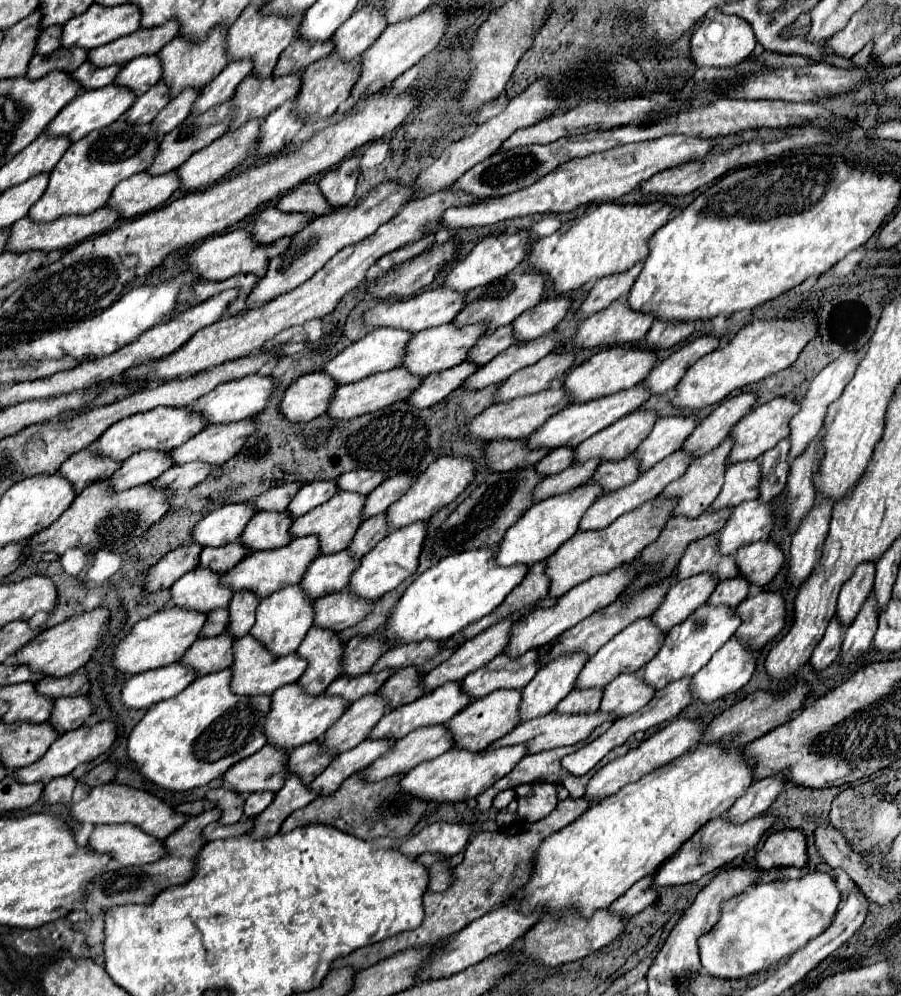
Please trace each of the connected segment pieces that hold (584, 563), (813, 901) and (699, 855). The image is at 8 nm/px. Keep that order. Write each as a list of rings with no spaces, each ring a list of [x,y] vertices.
[[[652,498],[644,502],[640,508],[622,514],[618,520],[614,520],[610,526],[594,532],[576,532],[570,540],[566,540],[556,554],[548,558],[548,568],[546,574],[550,578],[550,594],[552,598],[560,598],[564,592],[570,588],[578,586],[580,582],[596,576],[596,574],[606,574],[612,568],[632,562],[648,544],[652,544],[660,532],[664,530],[664,524],[674,516],[676,500],[662,500],[662,498]]]
[[[822,872],[798,880],[754,884],[722,904],[720,920],[700,936],[704,972],[720,978],[742,978],[776,966],[830,926],[840,904],[836,882]]]
[[[772,814],[766,816],[758,816],[752,818],[744,824],[732,824],[728,818],[718,816],[714,820],[708,820],[708,824],[704,824],[702,828],[698,828],[698,832],[686,840],[680,848],[680,852],[676,852],[672,858],[668,858],[660,870],[654,874],[654,886],[676,886],[676,884],[690,884],[690,882],[698,882],[704,874],[714,872],[722,866],[726,866],[728,862],[732,862],[734,858],[746,854],[750,848],[754,848],[762,834],[772,828],[772,824],[776,822],[776,818]]]

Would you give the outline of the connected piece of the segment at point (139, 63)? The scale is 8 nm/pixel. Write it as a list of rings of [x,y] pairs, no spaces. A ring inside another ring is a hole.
[[[140,56],[132,60],[132,64],[126,64],[120,74],[116,76],[114,84],[126,86],[136,92],[136,96],[150,90],[160,80],[160,56]]]

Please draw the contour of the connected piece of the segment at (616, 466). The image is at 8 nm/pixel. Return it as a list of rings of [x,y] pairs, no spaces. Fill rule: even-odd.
[[[630,454],[624,460],[602,462],[590,482],[602,484],[604,492],[614,492],[616,488],[622,488],[622,486],[634,482],[638,478],[638,474],[640,474],[640,460],[636,460],[636,456]]]

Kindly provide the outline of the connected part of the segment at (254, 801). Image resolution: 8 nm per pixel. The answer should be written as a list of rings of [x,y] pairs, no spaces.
[[[260,792],[260,794],[250,794],[246,798],[246,806],[244,806],[244,816],[252,818],[252,816],[258,816],[260,812],[264,812],[270,802],[274,800],[274,794],[272,792]]]

